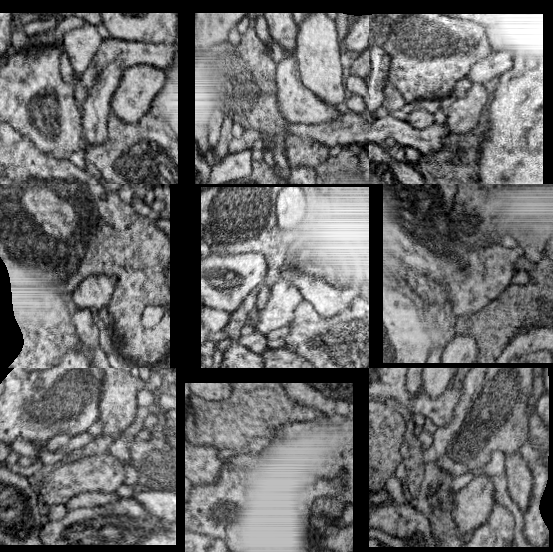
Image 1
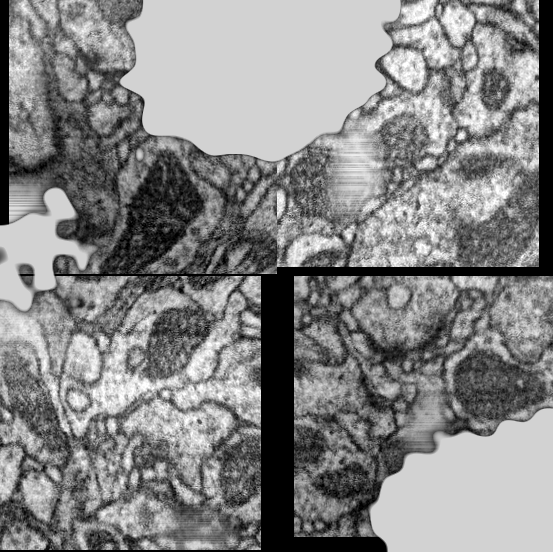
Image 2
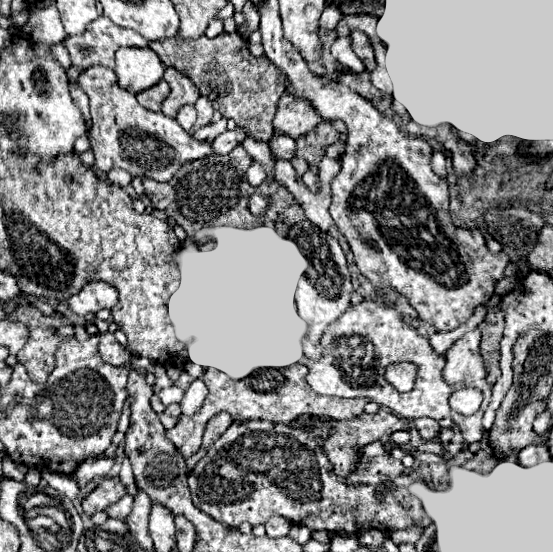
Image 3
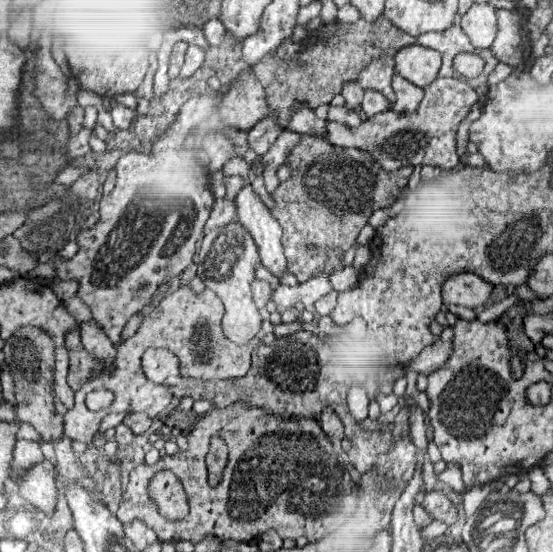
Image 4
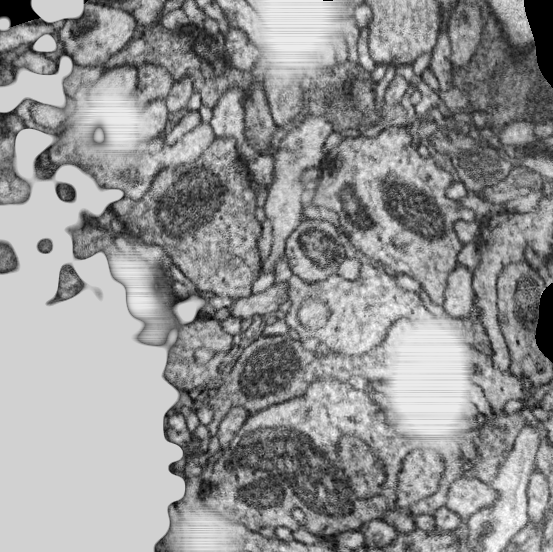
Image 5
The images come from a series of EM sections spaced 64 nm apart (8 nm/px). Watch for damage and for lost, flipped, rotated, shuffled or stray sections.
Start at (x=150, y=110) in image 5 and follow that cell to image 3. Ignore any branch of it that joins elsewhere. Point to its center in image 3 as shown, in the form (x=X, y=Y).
(x=185, y=118)

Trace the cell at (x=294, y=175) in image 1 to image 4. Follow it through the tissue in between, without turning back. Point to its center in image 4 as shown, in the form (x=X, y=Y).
(x=265, y=133)

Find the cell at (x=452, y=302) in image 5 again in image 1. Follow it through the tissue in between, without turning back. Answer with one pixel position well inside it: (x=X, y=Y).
(x=459, y=357)

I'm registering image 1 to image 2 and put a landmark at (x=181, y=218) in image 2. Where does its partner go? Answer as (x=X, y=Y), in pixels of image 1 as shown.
(x=390, y=203)

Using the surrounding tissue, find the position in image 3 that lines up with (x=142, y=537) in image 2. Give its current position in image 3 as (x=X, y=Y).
(x=401, y=532)

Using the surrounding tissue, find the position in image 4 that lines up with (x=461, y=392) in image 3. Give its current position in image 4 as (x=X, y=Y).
(x=102, y=391)

